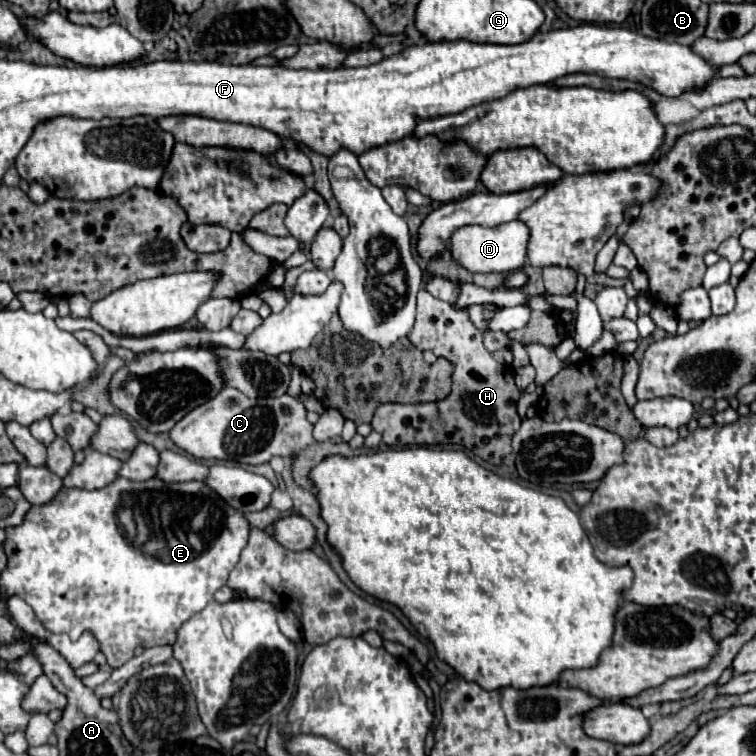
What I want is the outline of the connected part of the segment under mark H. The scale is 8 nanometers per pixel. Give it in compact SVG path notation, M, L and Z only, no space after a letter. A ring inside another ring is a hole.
M426 289L418 291L418 315L408 337L418 349L430 349L436 357L446 357L454 365L452 393L434 403L378 405L372 417L372 429L382 435L382 443L390 447L414 445L460 445L470 449L482 461L492 465L512 465L514 453L510 439L520 427L516 413L518 387L508 365L498 363L484 349L482 331L474 327L466 311L456 311L448 301L436 299Z

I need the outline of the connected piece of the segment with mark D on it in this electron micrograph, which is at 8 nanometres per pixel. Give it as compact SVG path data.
M508 221L498 227L480 227L480 225L468 225L460 227L452 235L452 257L466 267L468 271L478 271L478 273L510 273L518 271L526 265L528 259L528 239L530 239L530 229L526 227L524 221Z

